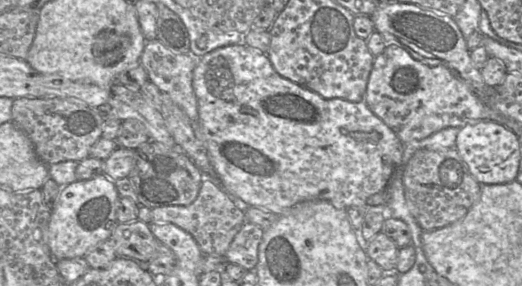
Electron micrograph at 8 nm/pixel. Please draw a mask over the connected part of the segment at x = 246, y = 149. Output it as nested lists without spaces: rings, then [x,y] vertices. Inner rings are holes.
[[[246,44],[219,47],[197,59],[193,71],[193,89],[198,102],[199,124],[210,161],[217,173],[218,183],[242,206],[256,206],[279,216],[301,202],[326,200],[339,209],[356,207],[366,212],[389,212],[391,183],[396,171],[400,168],[404,144],[393,130],[369,109],[364,100],[352,102],[342,98],[323,98],[318,93],[282,77],[274,69],[266,53]]]

